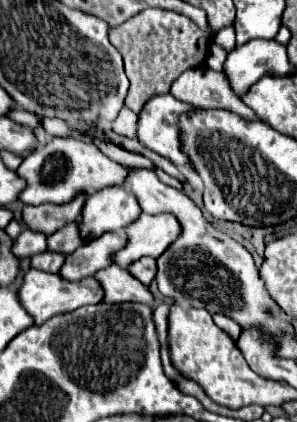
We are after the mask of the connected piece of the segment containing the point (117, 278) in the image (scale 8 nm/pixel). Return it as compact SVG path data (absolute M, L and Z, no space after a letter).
M112 264L96 274L100 284L104 286L104 302L142 302L154 306L154 294L146 284L134 280L128 268L120 268Z

